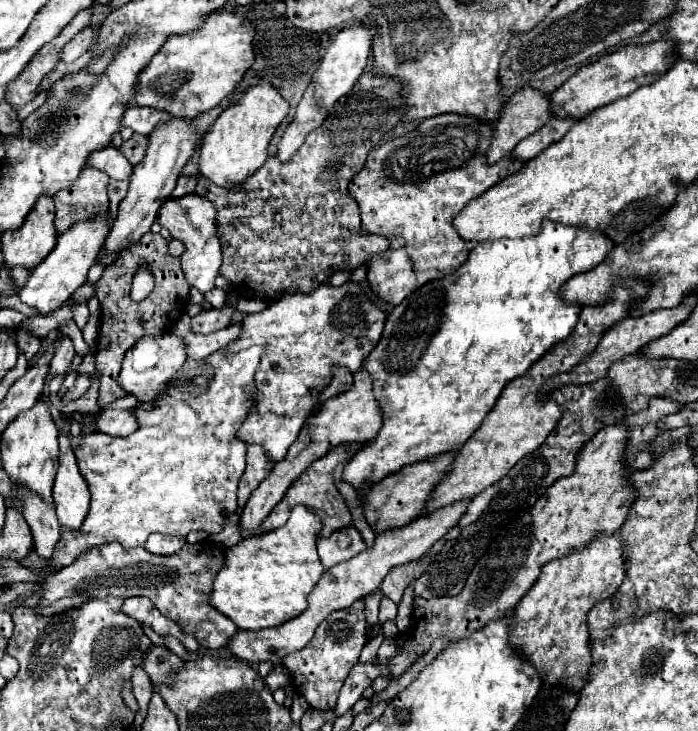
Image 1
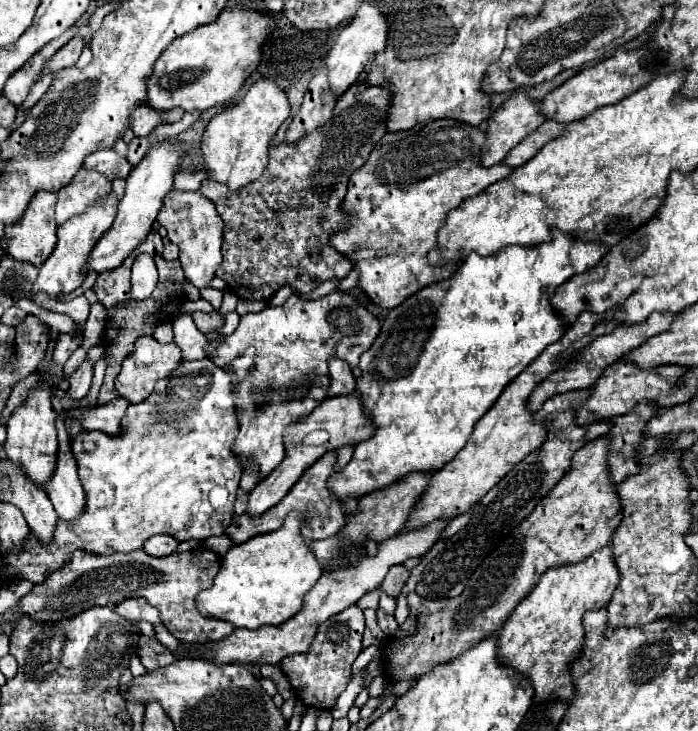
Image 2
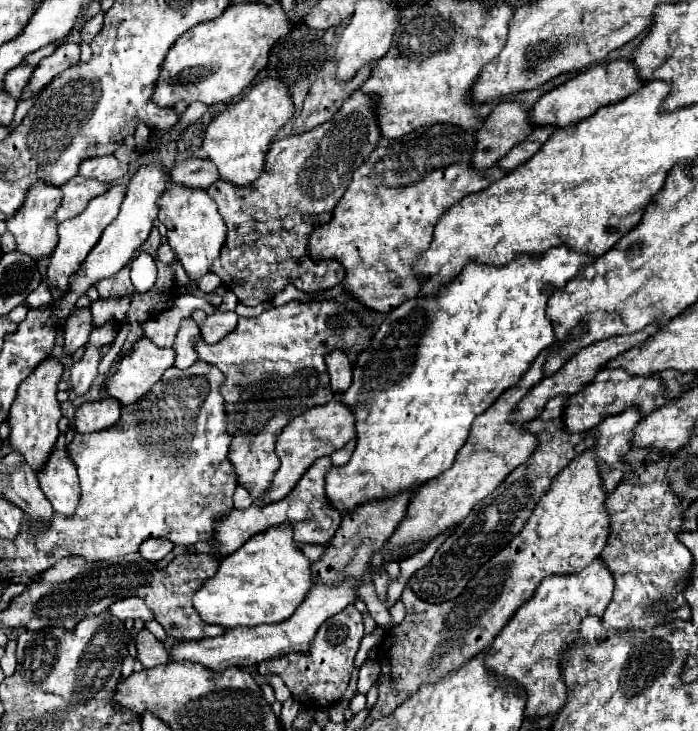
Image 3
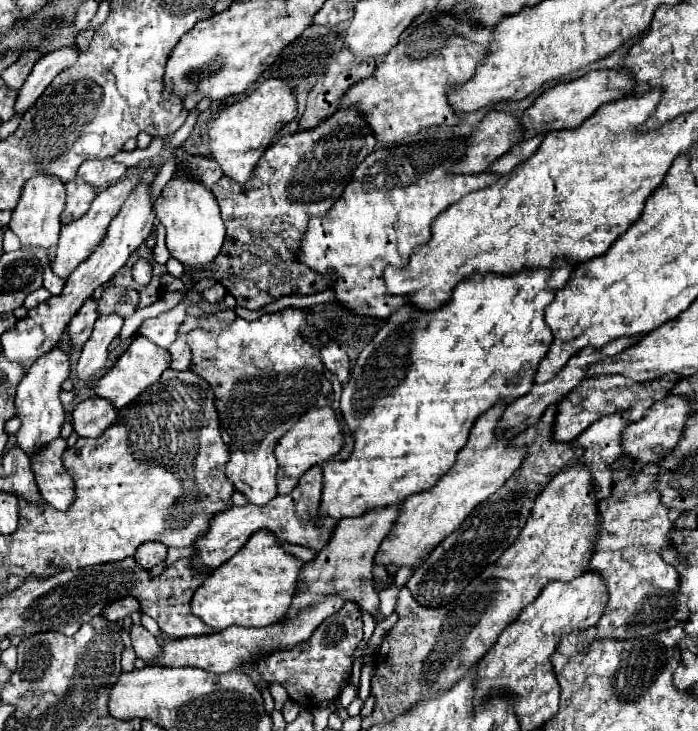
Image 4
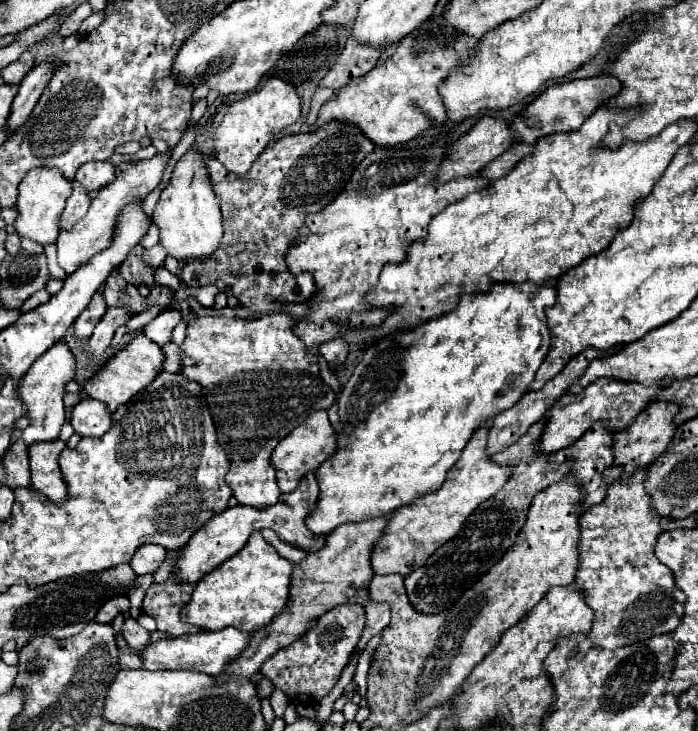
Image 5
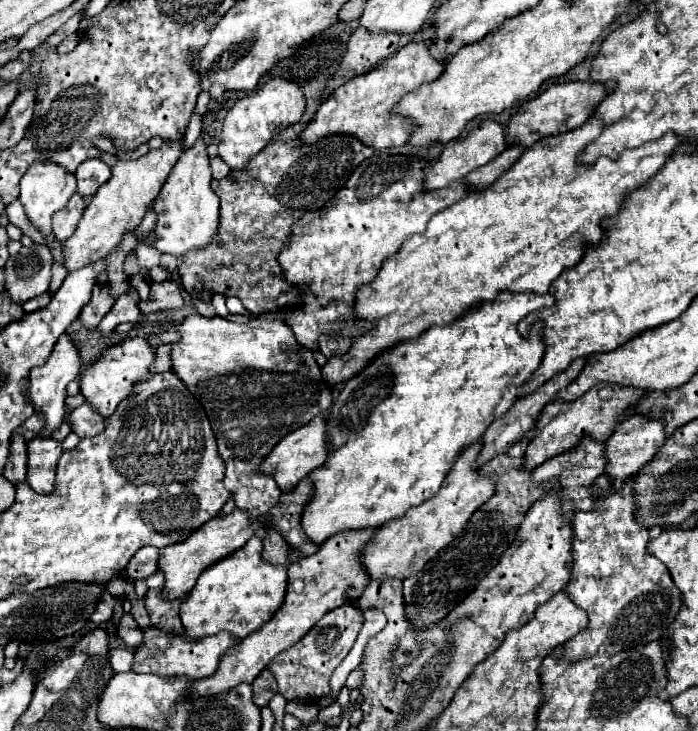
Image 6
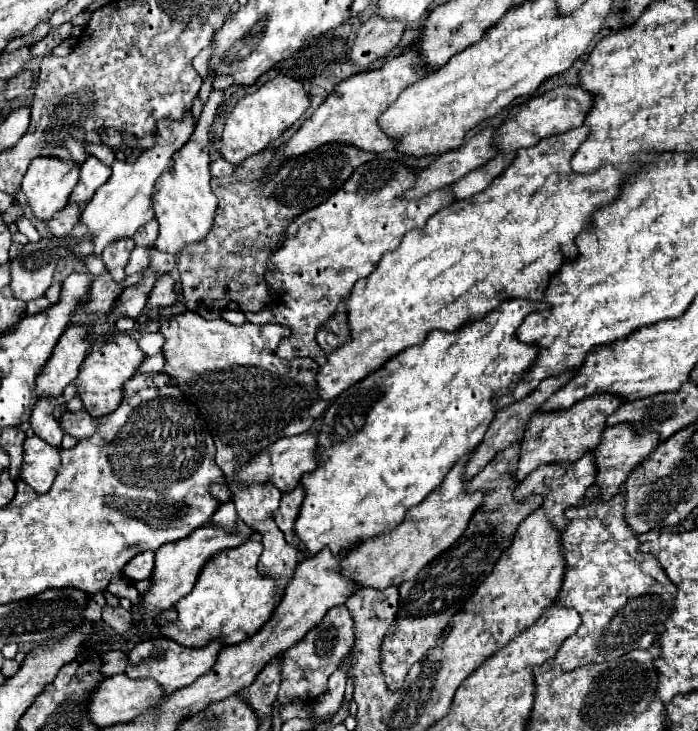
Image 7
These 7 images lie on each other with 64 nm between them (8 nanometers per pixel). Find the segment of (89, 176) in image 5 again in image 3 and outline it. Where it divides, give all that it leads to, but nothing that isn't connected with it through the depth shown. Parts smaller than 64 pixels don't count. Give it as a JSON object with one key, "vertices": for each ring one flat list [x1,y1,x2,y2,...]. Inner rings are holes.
{"vertices":[[96,156,82,162,80,174,94,176,102,182,116,182,128,174,128,164,120,162,116,156]]}

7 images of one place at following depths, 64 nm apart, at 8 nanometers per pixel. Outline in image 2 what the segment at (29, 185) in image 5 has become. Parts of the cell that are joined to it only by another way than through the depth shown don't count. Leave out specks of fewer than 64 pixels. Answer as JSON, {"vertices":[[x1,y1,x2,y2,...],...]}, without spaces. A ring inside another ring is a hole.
{"vertices":[[38,192,30,208,26,208,22,220,18,224,6,226,4,240,8,242,8,256,12,256,18,262,28,262,38,268,52,254,54,244,56,244,56,228,58,228,54,220,54,204,56,204,54,192]]}

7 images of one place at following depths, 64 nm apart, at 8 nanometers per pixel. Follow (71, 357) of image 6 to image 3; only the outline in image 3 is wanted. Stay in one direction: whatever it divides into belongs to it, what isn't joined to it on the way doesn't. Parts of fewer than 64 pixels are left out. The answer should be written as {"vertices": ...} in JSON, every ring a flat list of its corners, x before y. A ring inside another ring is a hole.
{"vertices":[[44,360,28,378,20,384,18,396,10,408,8,424,10,424,10,446,14,452,20,452,28,466,38,474,50,460,54,444,58,440,58,420,62,418,60,406,56,400,58,382,62,378,62,366,58,360]]}

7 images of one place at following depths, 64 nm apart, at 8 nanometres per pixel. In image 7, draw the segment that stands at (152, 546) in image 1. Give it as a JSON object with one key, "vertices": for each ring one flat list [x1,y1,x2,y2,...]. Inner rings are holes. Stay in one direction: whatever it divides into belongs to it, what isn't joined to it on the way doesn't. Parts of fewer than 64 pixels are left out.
{"vertices":[[140,552,138,556,134,556,134,560,130,560,130,564,126,564,124,574,132,580,146,580,152,576,154,570,154,552]]}

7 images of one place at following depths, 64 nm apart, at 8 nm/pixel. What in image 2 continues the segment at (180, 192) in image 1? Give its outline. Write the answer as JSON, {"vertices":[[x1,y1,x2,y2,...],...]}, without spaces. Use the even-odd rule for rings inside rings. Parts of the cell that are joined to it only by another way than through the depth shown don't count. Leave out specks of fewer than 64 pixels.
{"vertices":[[204,168,198,170,180,170,178,176,174,178,174,190,178,192,190,192,190,190,198,190,202,180,206,180,206,172]]}

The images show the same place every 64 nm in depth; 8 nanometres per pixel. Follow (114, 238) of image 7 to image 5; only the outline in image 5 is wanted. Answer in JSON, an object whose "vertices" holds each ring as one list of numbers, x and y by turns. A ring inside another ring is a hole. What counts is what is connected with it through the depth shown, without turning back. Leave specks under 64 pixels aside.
{"vertices":[[170,152,156,154,150,160,118,166,116,180,96,192,96,196,92,198,88,214,80,222,76,222,72,226,72,230,68,230,68,232,64,230,58,236,58,242,56,242,56,246,58,246,58,264,66,274,72,274,74,270,78,270,82,264,86,264,94,256,94,252,100,252,102,248,106,248,106,244,110,244,110,232,114,232,114,220,116,220,118,212,126,204,130,204,130,200,136,200,136,198,144,200,144,196,158,186,168,158,170,158]]}

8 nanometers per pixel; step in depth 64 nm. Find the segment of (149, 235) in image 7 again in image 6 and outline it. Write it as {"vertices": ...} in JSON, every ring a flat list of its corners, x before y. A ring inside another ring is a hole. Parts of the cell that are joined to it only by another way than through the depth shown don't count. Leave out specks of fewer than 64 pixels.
{"vertices":[[150,206,148,212,146,212,146,216,144,216,144,220,142,220,140,226,138,226,138,240,140,240,140,238,146,238,148,232,154,230,154,226,156,226,156,214,154,214,154,210,152,210,152,206]]}

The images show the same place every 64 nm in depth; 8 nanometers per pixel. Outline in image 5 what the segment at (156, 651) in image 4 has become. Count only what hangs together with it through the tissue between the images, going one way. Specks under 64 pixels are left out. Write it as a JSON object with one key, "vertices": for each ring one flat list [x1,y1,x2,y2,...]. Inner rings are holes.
{"vertices":[[128,618,122,626,122,634,126,638,126,642,130,644,130,648,134,648,136,652,142,652,148,644,150,644,150,632,144,630,136,620]]}

